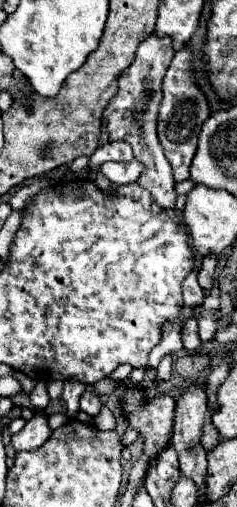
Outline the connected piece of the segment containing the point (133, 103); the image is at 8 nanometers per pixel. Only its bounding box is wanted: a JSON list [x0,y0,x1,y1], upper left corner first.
[103,34,177,208]

